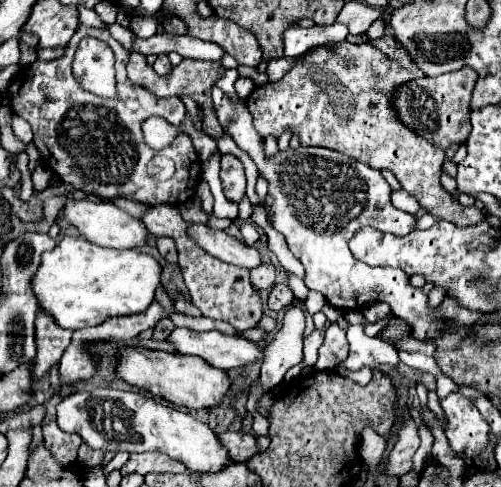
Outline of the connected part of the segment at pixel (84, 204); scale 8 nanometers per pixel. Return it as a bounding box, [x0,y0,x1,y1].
[62,197,146,249]

